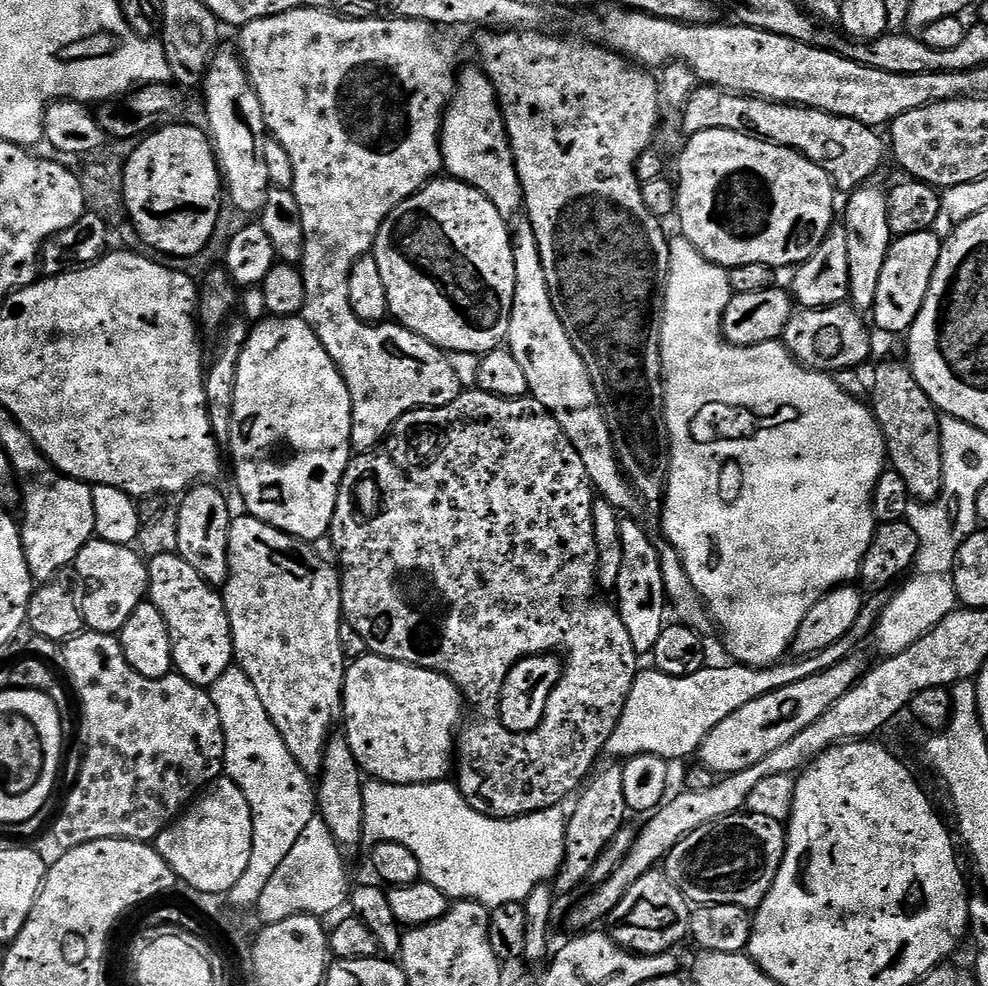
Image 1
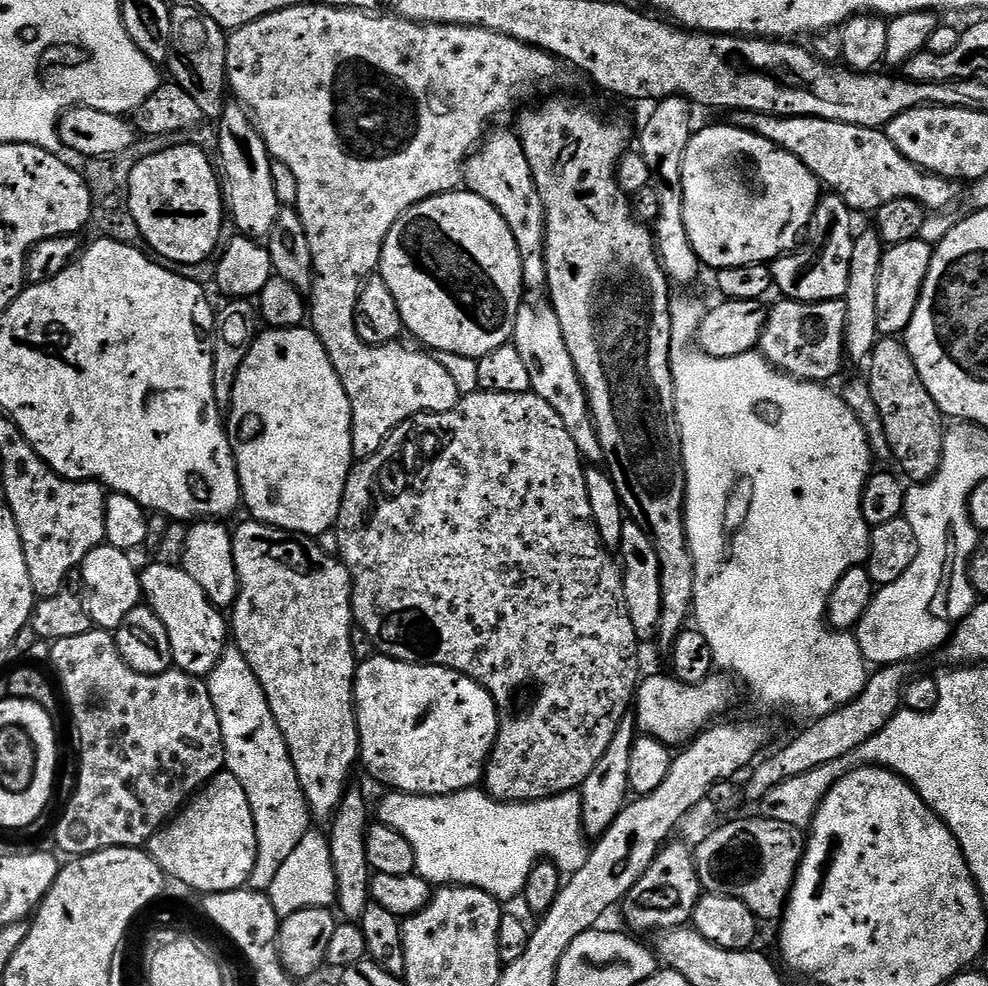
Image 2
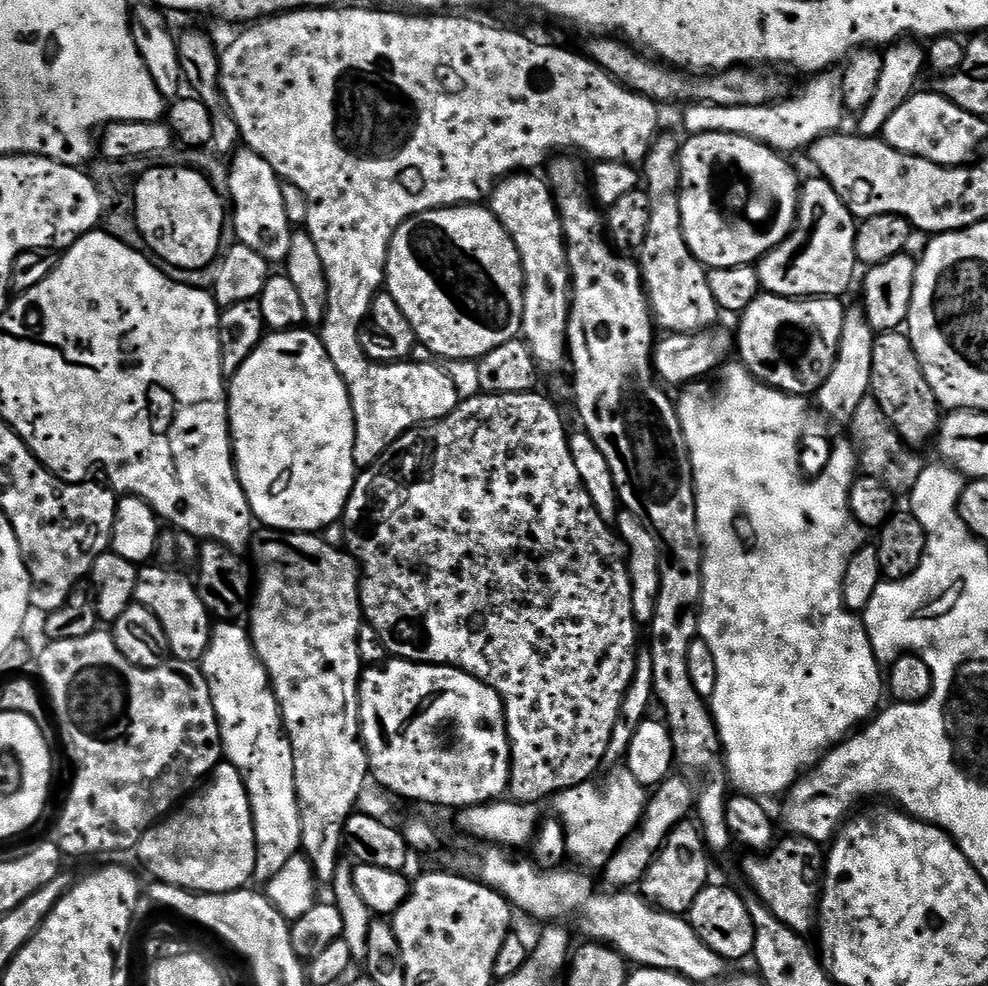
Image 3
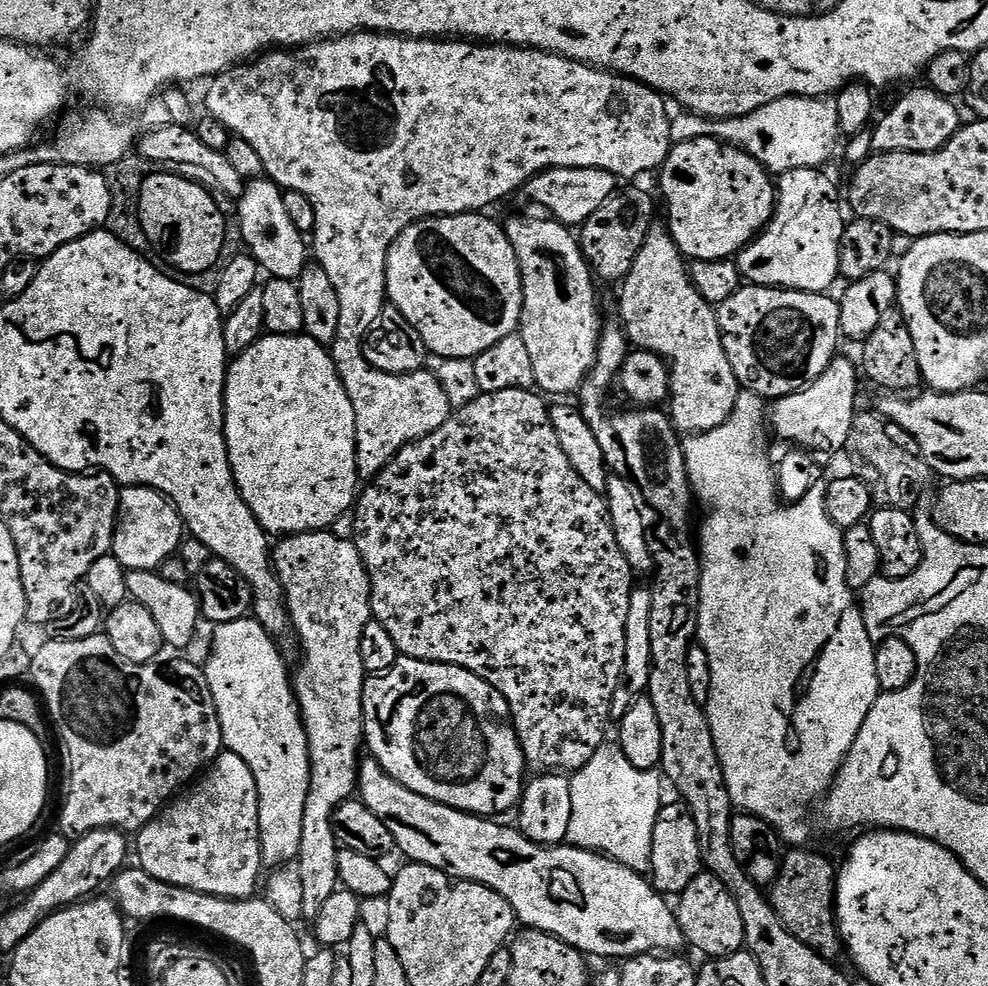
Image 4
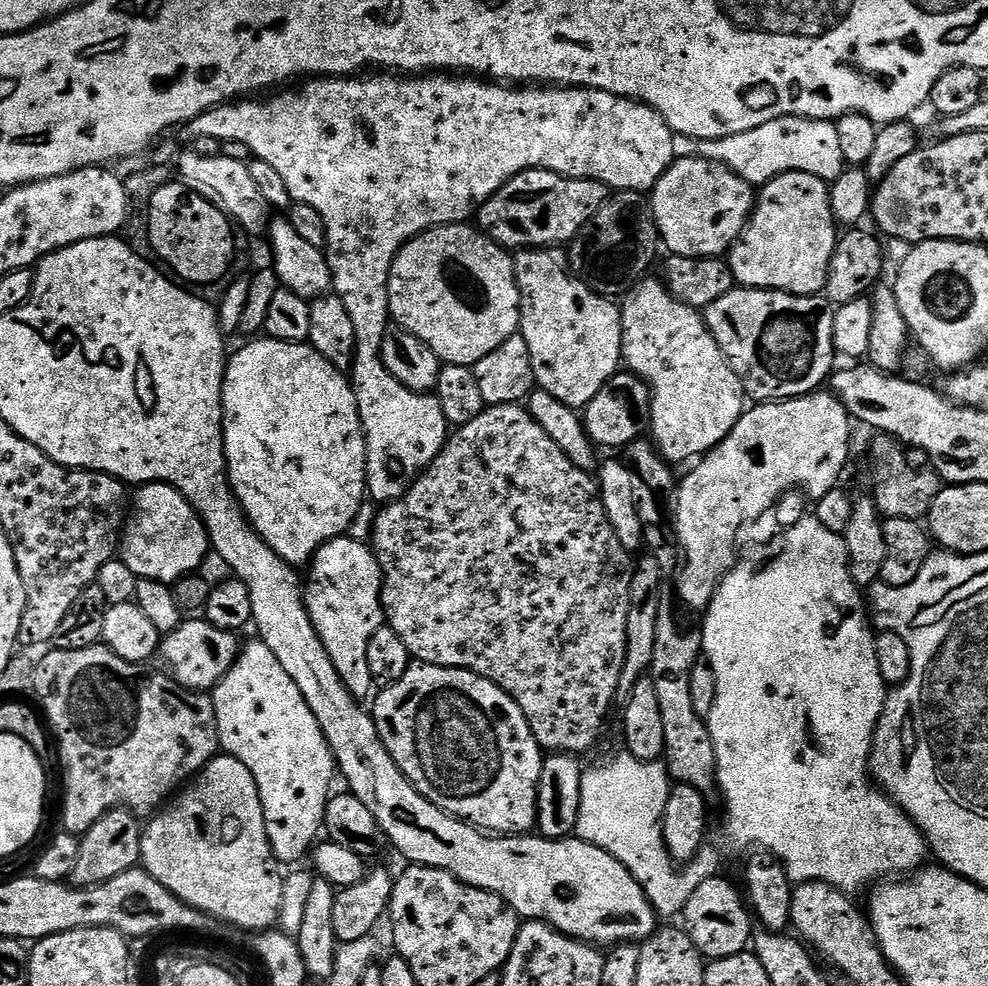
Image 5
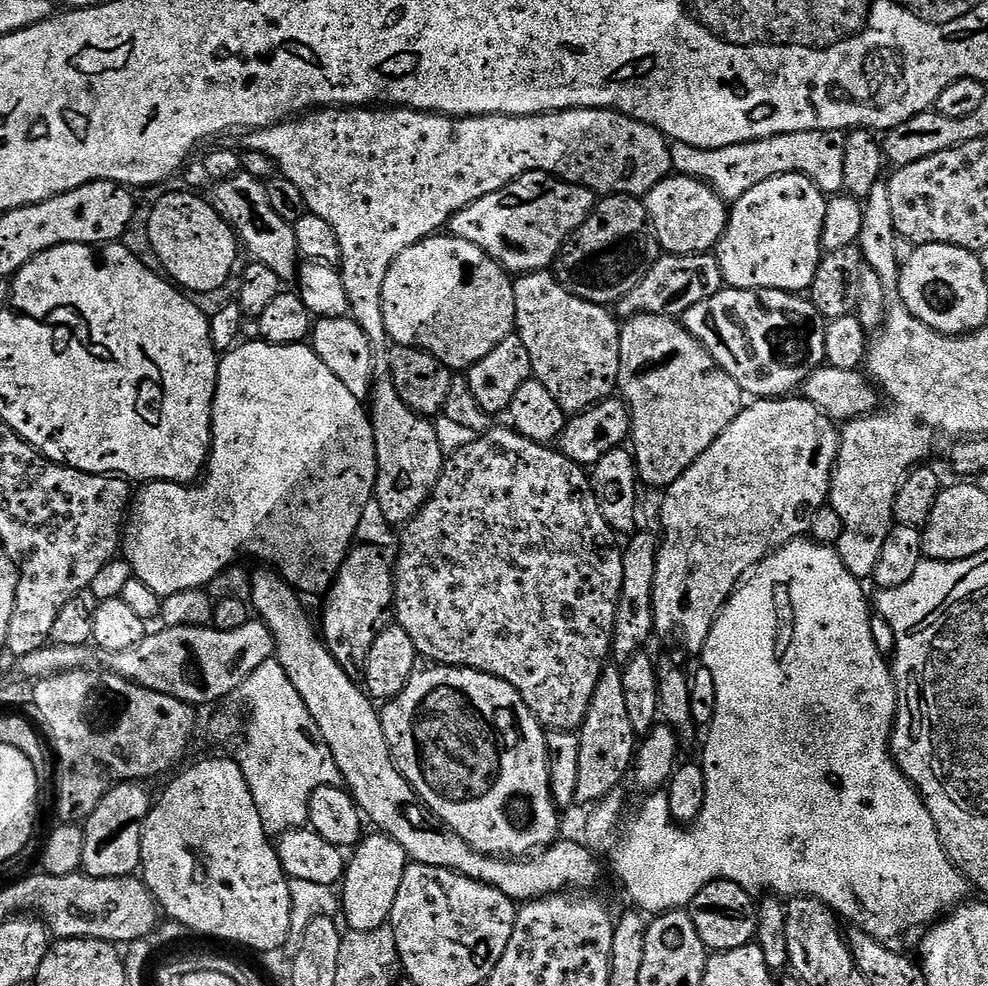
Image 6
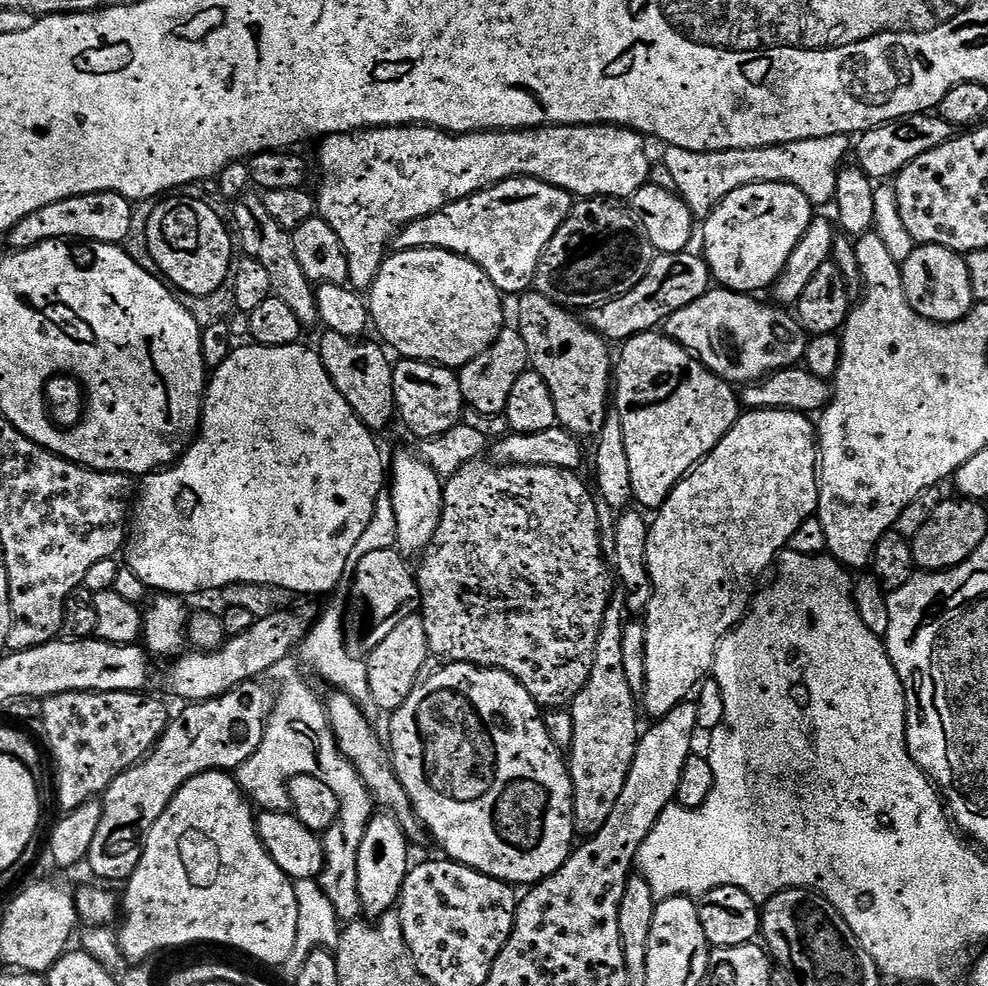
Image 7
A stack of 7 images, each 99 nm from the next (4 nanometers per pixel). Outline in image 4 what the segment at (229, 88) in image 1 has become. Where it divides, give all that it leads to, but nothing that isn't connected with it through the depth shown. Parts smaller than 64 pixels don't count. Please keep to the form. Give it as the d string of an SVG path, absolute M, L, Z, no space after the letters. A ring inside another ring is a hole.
M267 178L253 180L239 197L240 236L247 251L269 277L278 280L299 281L310 263L310 248L305 233L300 232L286 211L284 192L279 184Z

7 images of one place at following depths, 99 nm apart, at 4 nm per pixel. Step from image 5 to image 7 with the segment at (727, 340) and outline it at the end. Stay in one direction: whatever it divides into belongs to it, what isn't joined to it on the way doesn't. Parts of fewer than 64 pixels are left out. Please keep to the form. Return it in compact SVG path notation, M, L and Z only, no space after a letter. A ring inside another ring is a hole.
M716 286L698 298L698 302L690 302L690 306L682 306L682 310L670 314L662 331L703 362L715 376L744 386L783 368L799 365L808 349L809 337L804 325L787 307L772 304L763 304L752 294Z

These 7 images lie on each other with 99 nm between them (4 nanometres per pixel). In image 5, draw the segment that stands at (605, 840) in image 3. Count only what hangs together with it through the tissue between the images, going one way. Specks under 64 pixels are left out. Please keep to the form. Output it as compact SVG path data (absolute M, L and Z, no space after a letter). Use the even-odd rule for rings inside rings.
M620 750L613 760L600 764L597 768L588 768L582 778L582 802L578 810L578 822L576 823L575 835L581 840L590 842L606 854L618 858L630 874L642 886L646 898L651 902L652 908L656 911L657 917L664 916L679 917L683 913L686 902L690 902L690 894L702 886L709 876L717 875L720 860L711 846L701 848L700 853L693 860L687 861L681 866L672 859L668 853L666 842L662 838L662 818L668 801L668 789L670 777L667 767L660 760L639 760L631 756L627 750Z

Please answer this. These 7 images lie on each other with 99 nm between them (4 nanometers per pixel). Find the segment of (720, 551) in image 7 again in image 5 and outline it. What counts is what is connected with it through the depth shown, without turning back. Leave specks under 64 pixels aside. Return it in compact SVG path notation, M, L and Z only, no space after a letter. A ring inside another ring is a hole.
M817 390L806 396L798 396L795 400L760 402L752 407L740 417L732 433L717 448L707 453L685 480L679 481L674 493L674 527L678 548L682 553L676 592L688 608L707 609L716 587L738 558L736 535L743 524L770 511L776 499L791 488L801 488L806 495L812 496L813 501L820 500L822 494L841 483L840 475L848 464L848 447L852 444L854 424L842 402L831 391Z

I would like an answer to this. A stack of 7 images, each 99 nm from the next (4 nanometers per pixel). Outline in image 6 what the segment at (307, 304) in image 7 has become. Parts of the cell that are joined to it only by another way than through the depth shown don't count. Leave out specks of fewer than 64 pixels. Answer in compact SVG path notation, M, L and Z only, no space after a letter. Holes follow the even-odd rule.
M239 171L235 176L225 180L215 181L211 185L211 203L216 213L232 226L239 243L252 255L255 263L267 266L274 270L282 282L295 281L298 275L298 253L296 251L296 239L292 225L278 218L276 211L270 206L270 198L266 198L264 189L265 181L258 177L252 177L248 172Z

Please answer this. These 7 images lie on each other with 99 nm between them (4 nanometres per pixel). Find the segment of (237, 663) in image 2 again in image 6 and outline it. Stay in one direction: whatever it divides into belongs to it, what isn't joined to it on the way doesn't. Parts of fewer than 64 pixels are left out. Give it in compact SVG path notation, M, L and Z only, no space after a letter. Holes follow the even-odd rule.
M276 659L262 662L244 685L238 689L238 696L244 699L248 707L248 737L240 748L238 763L246 782L254 794L254 802L262 818L263 829L269 837L278 838L294 829L305 827L308 821L309 802L316 789L326 784L341 785L341 771L330 754L330 746L321 738L314 718L310 718L310 710L306 710L306 702L302 702L298 690L294 690L294 682L286 678L286 670Z

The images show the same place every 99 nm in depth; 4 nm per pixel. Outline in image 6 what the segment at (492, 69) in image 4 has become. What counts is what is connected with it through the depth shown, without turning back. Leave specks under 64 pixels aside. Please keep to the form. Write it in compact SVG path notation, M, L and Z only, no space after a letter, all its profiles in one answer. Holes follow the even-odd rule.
M333 106L327 110L312 110L299 118L289 118L281 123L272 124L268 128L257 128L249 131L244 140L243 147L254 151L264 152L273 160L279 175L285 176L294 186L298 186L298 194L302 194L304 207L311 215L324 219L334 229L338 236L340 247L340 263L338 271L342 278L342 286L346 286L346 298L350 298L350 315L353 320L362 326L362 334L370 340L372 353L374 354L374 374L372 375L372 395L370 397L370 415L372 417L372 429L374 430L374 446L376 447L376 491L374 499L382 508L386 516L386 522L392 526L408 524L422 510L425 502L432 496L434 486L444 469L446 453L438 442L434 423L427 416L419 416L398 394L398 390L392 381L392 375L388 369L388 350L390 341L386 322L382 318L382 286L386 282L386 274L390 266L410 246L414 246L420 240L428 236L435 236L441 231L440 228L449 223L458 210L478 202L486 194L494 194L494 190L502 190L511 180L517 180L524 172L547 172L553 178L567 180L569 184L581 184L591 188L597 194L619 194L621 196L645 197L648 191L658 182L662 182L673 171L672 149L669 141L654 126L644 124L640 120L632 120L626 114L615 112L612 108L571 108L561 112L543 112L541 116L446 116L438 112L424 112L417 108L405 108L403 106Z

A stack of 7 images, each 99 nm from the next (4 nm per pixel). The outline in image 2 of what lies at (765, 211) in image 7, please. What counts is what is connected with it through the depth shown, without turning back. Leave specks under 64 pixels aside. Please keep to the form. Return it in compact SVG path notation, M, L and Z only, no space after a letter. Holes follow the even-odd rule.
M821 195L803 243L796 251L771 261L772 283L775 291L781 292L781 297L801 300L804 304L844 299L846 282L850 282L850 262L856 241L854 231L852 232L852 219L854 213L841 196Z

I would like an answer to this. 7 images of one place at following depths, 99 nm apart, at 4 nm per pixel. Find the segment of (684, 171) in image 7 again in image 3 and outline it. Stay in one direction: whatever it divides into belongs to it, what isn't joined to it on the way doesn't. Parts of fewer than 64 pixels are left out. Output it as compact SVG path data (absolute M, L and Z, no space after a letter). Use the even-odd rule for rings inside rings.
M829 70L817 75L800 93L789 95L775 104L762 106L718 106L717 104L689 103L684 112L685 133L725 132L738 134L762 142L781 154L803 153L818 138L841 131L846 117L842 94L843 71Z

